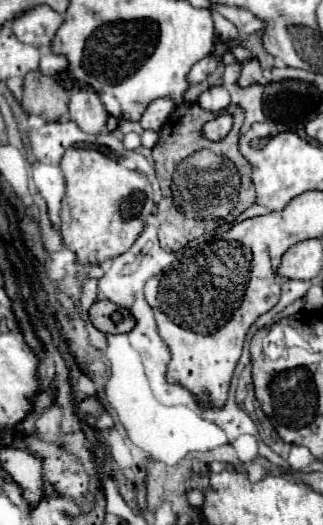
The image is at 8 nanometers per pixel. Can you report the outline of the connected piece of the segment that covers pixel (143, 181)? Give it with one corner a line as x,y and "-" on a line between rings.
70,147
62,155
60,169
64,171
64,179
66,179
66,195
62,199
62,211
60,211
60,219
62,219
60,233
64,239
64,247
76,253
78,263
90,263
90,265
102,265
106,259
114,259
120,253
128,251
134,239
144,229
144,217
154,209
152,187
148,179
138,171
130,171
122,167
116,159
110,159
96,149

